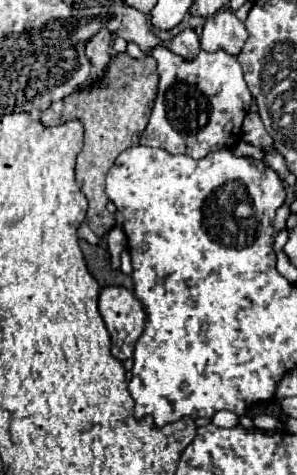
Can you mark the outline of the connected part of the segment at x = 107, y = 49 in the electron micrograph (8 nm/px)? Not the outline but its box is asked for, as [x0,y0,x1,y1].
[85,27,111,71]

